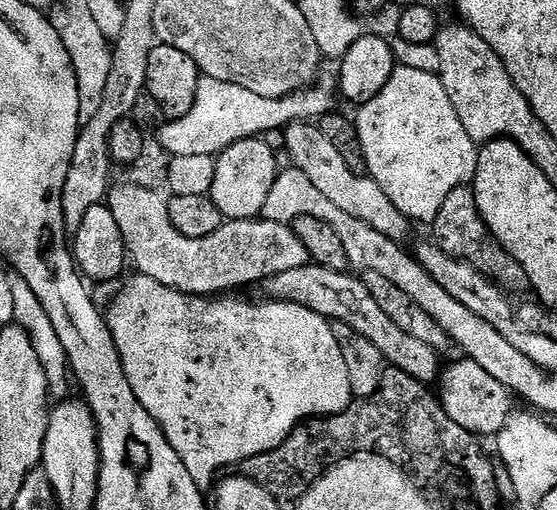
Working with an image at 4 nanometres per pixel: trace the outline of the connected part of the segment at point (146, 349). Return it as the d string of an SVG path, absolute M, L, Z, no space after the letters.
M135 274L135 276L134 276L134 277L132 277L132 278L131 278L131 280L130 280L130 285L128 285L128 286L127 286L127 288L126 288L126 292L122 292L122 293L120 293L120 294L119 294L119 296L118 296L118 297L116 297L116 298L115 298L115 300L114 300L114 305L112 305L112 306L111 306L111 308L110 308L110 312L109 312L109 308L108 308L108 311L107 311L107 312L106 312L106 313L105 313L105 317L106 317L106 323L107 323L107 324L109 324L109 325L110 325L110 333L111 333L111 334L112 334L112 338L113 338L113 339L114 339L114 341L115 341L115 342L116 342L116 346L117 346L117 347L118 347L118 353L119 353L119 354L120 354L120 358L121 358L121 359L122 359L122 365L123 365L123 366L124 366L124 367L126 367L126 371L127 371L127 372L129 372L129 373L131 373L131 374L132 374L132 383L133 383L133 386L134 386L134 393L135 393L135 394L136 394L136 398L140 398L140 402L141 402L141 403L142 403L142 404L143 404L143 405L144 405L144 406L145 406L145 407L146 407L146 409L147 409L147 410L148 410L148 414L152 414L152 418L156 418L156 422L157 422L157 423L158 423L158 424L159 424L159 426L161 426L161 427L162 427L162 429L163 429L163 430L164 430L164 434L165 434L165 435L166 435L166 437L167 437L167 438L168 438L168 442L172 442L172 446L173 446L173 447L174 447L174 449L175 449L175 450L176 450L176 454L180 454L180 458L181 458L181 459L182 459L182 461L183 461L183 462L184 462L184 466L188 466L188 474L192 474L192 478L193 478L193 479L194 479L194 480L195 480L195 481L196 481L196 483L197 483L197 484L198 484L198 485L200 485L200 487L201 487L201 488L203 488L203 489L204 489L204 490L210 490L210 489L213 489L213 488L214 488L214 487L215 487L215 484L216 484L216 481L217 481L217 480L218 480L218 479L219 479L219 476L220 476L220 474L222 474L222 473L225 473L225 472L226 472L226 471L227 471L227 470L230 470L230 469L226 469L226 470L225 470L225 468L230 468L230 467L232 467L232 466L233 466L233 464L234 464L234 467L235 467L235 466L240 466L240 465L241 465L241 464L242 464L242 463L244 463L244 462L245 462L245 460L251 460L251 459L252 459L252 457L254 457L254 456L259 456L259 455L260 455L260 454L264 454L264 453L265 453L265 452L271 452L271 451L272 451L272 450L276 450L276 446L280 446L280 445L281 445L281 444L283 444L283 443L284 443L284 441L285 441L285 440L288 440L288 439L290 439L290 437L291 437L291 436L293 436L293 435L295 435L295 432L296 432L296 429L297 429L297 427L298 427L298 425L299 425L299 424L301 424L301 423L303 423L303 422L305 422L305 421L307 421L307 420L309 420L309 419L311 419L311 418L325 418L325 417L328 417L328 416L335 416L335 415L336 415L336 414L340 414L340 413L341 413L341 412L342 412L342 411L344 411L344 409L345 409L345 408L349 408L349 407L350 407L350 405L351 405L351 404L353 404L353 403L355 403L355 400L356 400L356 397L355 397L355 394L354 394L354 390L353 390L353 388L352 388L352 382L351 382L351 381L350 381L350 371L349 371L349 370L348 370L348 362L344 362L344 350L343 350L343 349L342 349L342 344L341 344L341 343L340 343L340 341L339 341L339 340L338 340L338 333L337 333L337 331L336 331L336 328L335 328L335 325L334 325L334 324L333 324L333 323L331 323L331 321L329 321L329 320L327 320L327 319L326 319L326 317L324 317L324 316L321 316L321 315L320 315L320 314L318 314L318 313L317 313L317 312L316 312L316 310L312 310L312 309L311 309L311 308L309 308L309 307L308 307L308 306L302 306L302 305L300 305L300 304L293 304L293 303L292 303L292 302L288 302L288 301L287 301L287 300L271 300L271 299L269 299L269 298L262 298L262 301L260 301L260 302L259 302L259 304L257 304L257 302L256 302L256 301L254 301L254 300L230 300L230 299L234 299L234 298L207 298L207 297L205 297L205 296L192 296L192 295L190 295L190 293L189 293L189 292L178 292L178 291L176 291L176 289L174 289L174 288L169 288L169 287L168 287L168 286L164 286L164 285L163 285L163 284L161 284L161 283L160 283L160 282L156 282L156 278L148 278L148 277L147 277L147 276L143 276L143 275L141 275L141 274Z

